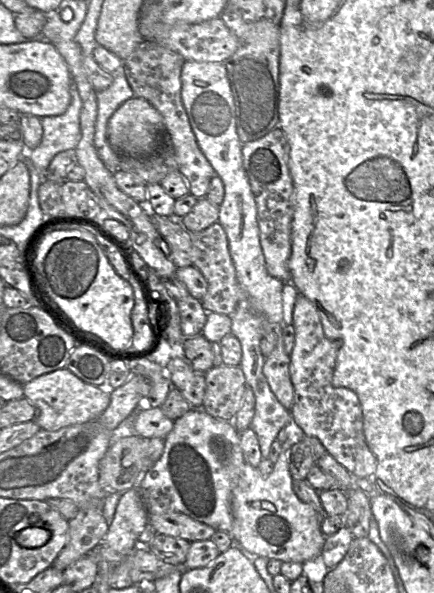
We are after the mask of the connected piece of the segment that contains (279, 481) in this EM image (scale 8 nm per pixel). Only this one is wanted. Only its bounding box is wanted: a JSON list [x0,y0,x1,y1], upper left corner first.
[232,424,326,563]

